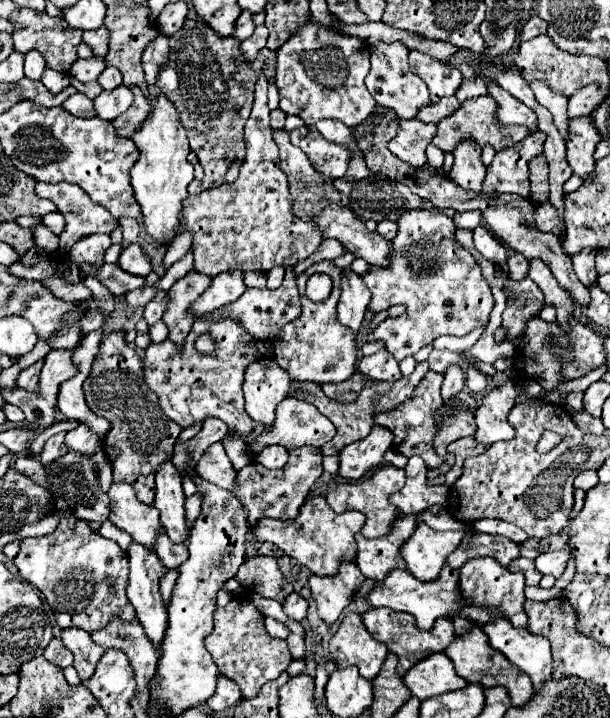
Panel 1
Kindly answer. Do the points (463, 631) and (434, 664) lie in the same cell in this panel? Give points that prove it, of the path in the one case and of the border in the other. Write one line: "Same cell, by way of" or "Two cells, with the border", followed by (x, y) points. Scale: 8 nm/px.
Two cells, with the border (445, 652), (446, 656), (454, 663), (455, 671), (464, 680), (467, 680), (467, 683)

